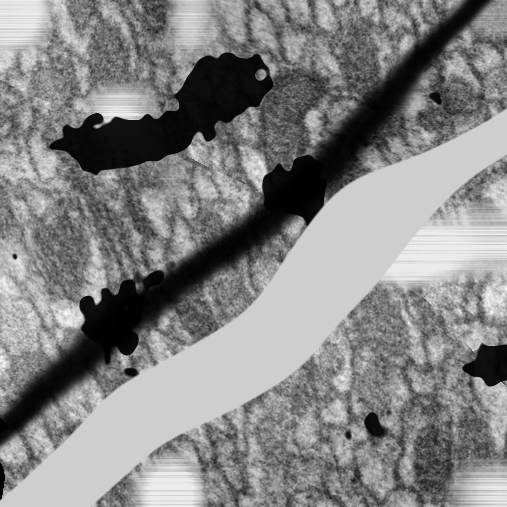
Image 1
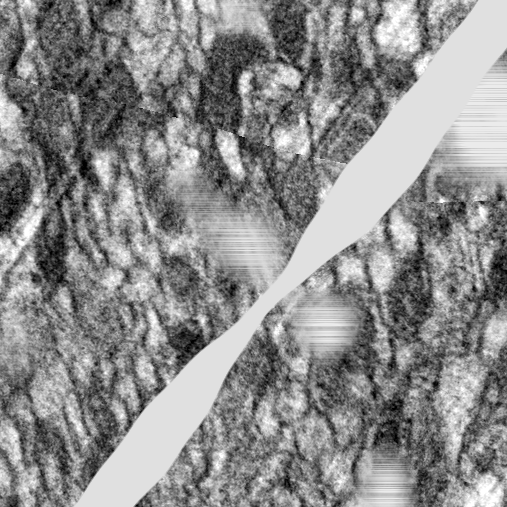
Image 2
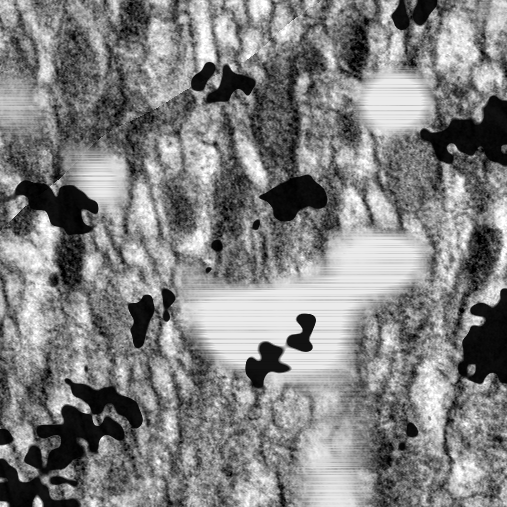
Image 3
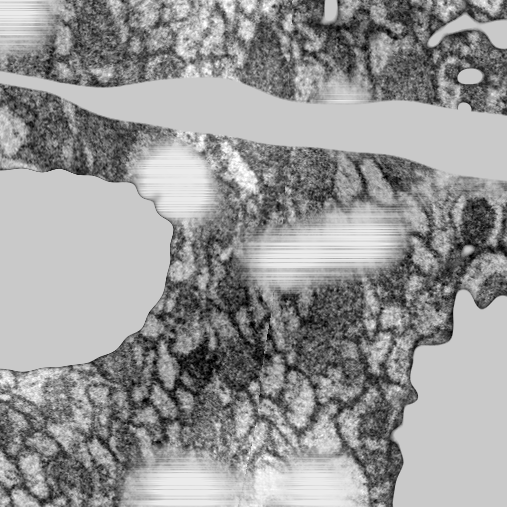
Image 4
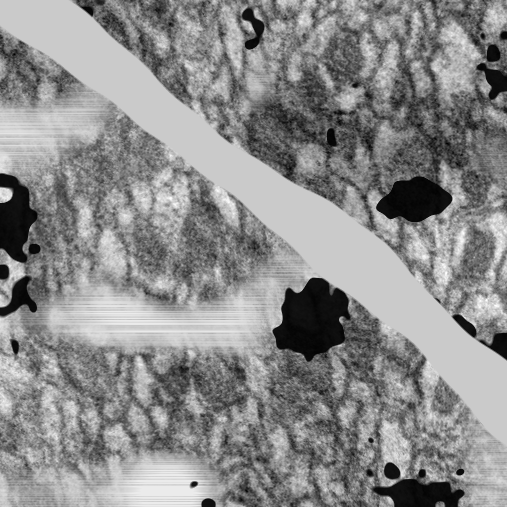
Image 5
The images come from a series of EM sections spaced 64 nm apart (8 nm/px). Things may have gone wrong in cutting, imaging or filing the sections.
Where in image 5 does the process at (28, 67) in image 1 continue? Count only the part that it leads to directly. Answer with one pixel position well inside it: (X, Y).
(0, 69)

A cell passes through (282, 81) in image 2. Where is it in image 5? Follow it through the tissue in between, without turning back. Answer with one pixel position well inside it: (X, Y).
(351, 95)

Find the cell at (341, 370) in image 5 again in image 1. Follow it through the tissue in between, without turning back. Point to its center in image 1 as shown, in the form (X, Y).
(383, 317)

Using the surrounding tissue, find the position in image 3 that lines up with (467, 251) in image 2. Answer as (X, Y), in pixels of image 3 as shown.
(445, 220)

